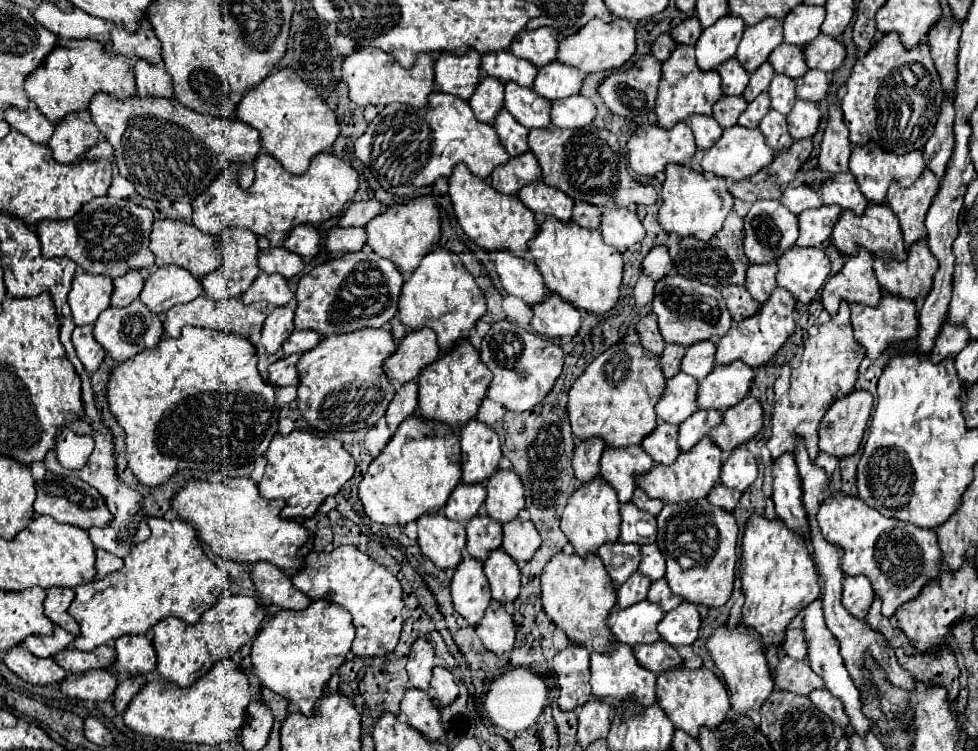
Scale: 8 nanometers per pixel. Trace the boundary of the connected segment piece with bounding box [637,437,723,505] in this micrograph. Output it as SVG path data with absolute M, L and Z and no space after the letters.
M703 437L691 451L681 453L671 467L655 465L647 475L641 475L637 479L637 487L643 489L651 499L661 499L663 503L669 503L669 505L695 501L695 499L707 497L711 493L711 487L719 483L721 467L723 467L721 449L715 447L715 443L709 437Z

